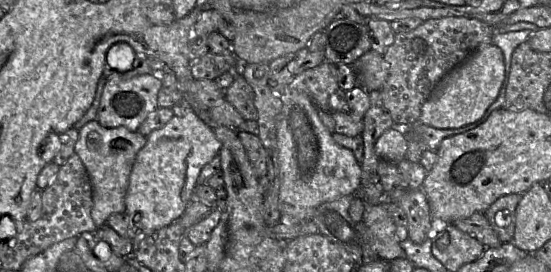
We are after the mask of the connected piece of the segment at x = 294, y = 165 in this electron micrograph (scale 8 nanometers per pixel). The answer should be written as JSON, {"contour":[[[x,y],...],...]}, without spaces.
{"contour":[[[289,92],[277,122],[278,161],[281,173],[279,210],[281,216],[298,221],[312,220],[316,209],[323,203],[346,195],[356,195],[360,190],[362,166],[352,150],[337,144],[321,121],[318,108],[303,92]]]}

